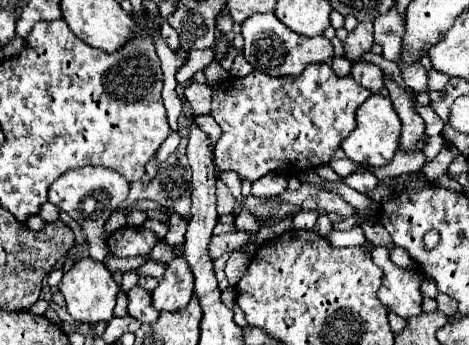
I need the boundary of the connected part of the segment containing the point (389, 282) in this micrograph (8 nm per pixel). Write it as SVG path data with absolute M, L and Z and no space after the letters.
M371 245L371 247L373 247L371 257L375 265L379 265L385 273L383 289L379 289L379 299L385 301L389 311L395 311L403 319L421 315L423 313L421 311L423 275L417 271L405 271L397 267L389 259L389 251L385 247L379 247L379 245Z

